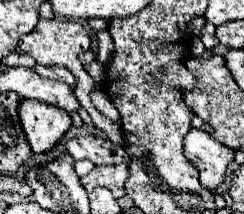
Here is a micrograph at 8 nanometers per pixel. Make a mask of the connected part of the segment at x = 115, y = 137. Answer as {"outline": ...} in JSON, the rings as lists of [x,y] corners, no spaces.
{"outline":[[[54,17],[54,19],[40,19],[38,25],[34,27],[34,31],[30,31],[28,35],[24,35],[24,37],[20,39],[20,45],[18,45],[18,47],[20,47],[26,55],[34,57],[34,61],[40,63],[40,65],[64,65],[64,67],[68,67],[68,69],[72,71],[76,83],[78,83],[74,94],[79,100],[80,105],[90,115],[95,126],[102,130],[112,143],[119,144],[119,142],[122,142],[120,127],[103,116],[92,105],[89,95],[93,91],[96,83],[94,79],[86,73],[84,65],[82,65],[80,59],[78,59],[78,55],[80,55],[82,51],[90,49],[90,35],[88,35],[88,31],[86,31],[80,23],[76,23],[76,21],[64,21],[64,19],[58,19],[58,17]]]}

